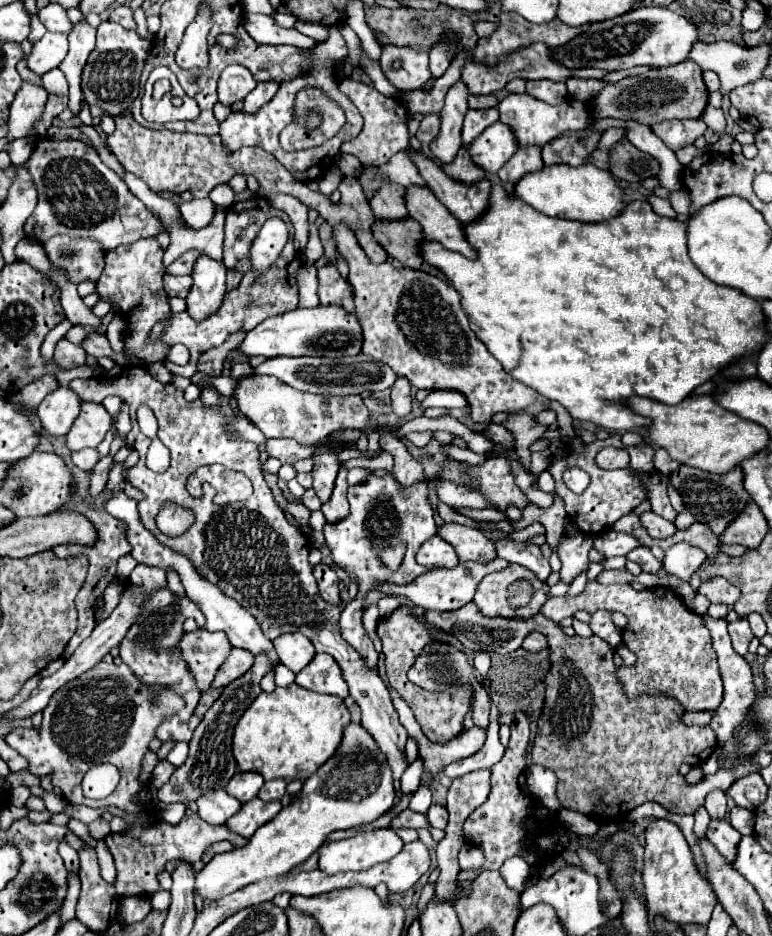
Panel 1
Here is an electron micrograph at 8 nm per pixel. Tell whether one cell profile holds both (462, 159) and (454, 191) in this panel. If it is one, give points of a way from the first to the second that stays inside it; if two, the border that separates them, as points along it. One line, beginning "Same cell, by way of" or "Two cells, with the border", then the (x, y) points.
Two cells, with the border (442, 166), (450, 178), (467, 185), (476, 185), (476, 182), (489, 178)

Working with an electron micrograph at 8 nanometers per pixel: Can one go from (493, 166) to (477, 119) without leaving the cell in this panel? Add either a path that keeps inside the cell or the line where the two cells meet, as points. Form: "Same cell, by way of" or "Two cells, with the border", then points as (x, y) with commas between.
Two cells, with the border (467, 147), (480, 134), (483, 134), (484, 130), (488, 129), (488, 126), (499, 121)

